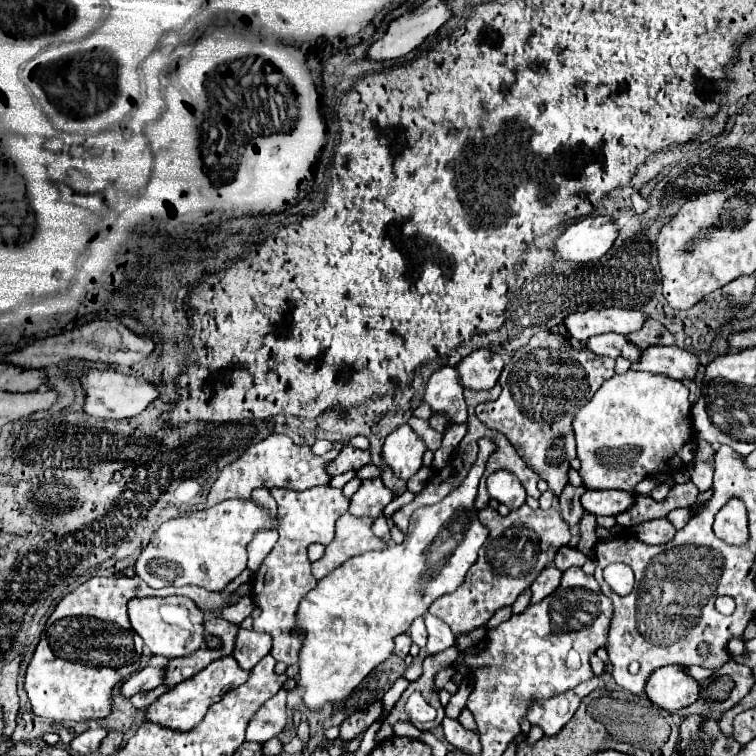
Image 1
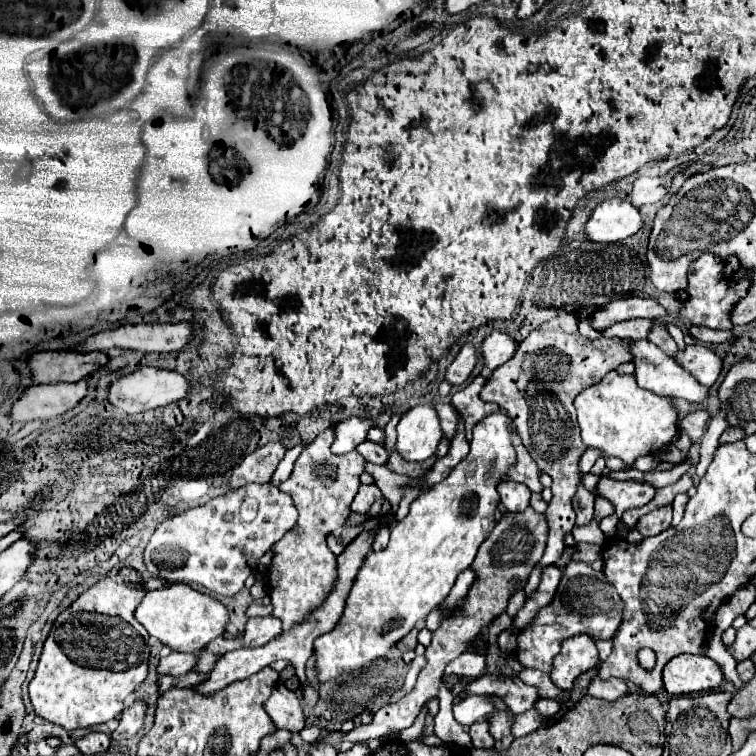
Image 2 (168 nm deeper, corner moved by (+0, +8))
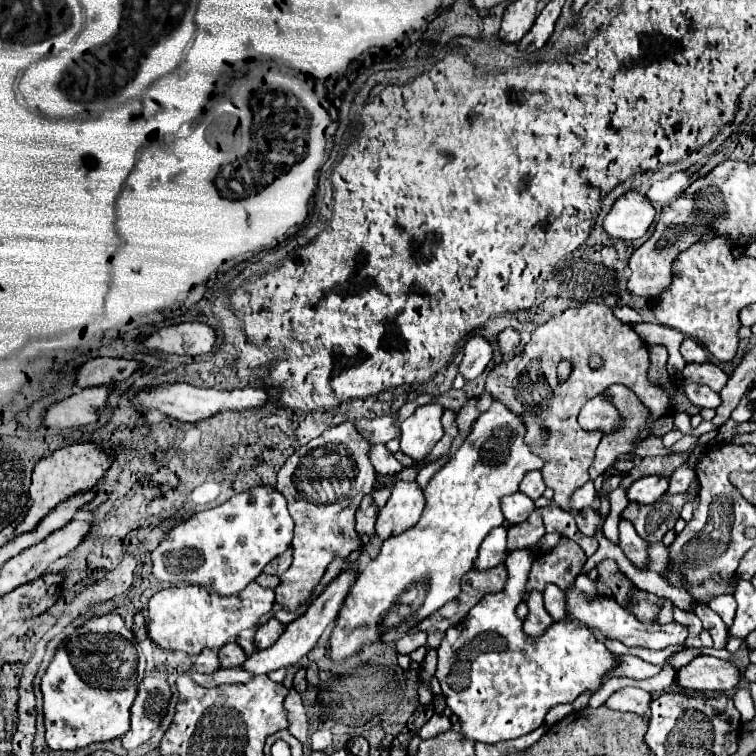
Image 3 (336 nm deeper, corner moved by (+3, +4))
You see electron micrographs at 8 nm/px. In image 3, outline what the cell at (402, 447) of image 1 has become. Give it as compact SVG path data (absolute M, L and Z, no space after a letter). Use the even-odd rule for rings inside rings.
M439 402L419 406L407 420L401 422L401 450L415 462L423 460L441 440L441 416L445 408Z

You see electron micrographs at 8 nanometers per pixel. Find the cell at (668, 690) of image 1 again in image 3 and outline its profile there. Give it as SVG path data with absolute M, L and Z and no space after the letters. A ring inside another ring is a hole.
M701 654L691 664L681 668L675 680L679 686L689 690L727 692L739 684L739 676L739 668L733 662Z

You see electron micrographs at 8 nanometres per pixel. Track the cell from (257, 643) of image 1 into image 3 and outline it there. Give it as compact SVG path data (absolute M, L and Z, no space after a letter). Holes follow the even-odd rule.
M271 618L267 624L259 626L257 636L255 636L255 644L257 644L257 648L259 648L259 650L263 650L263 648L273 646L273 644L275 644L275 640L283 634L283 630L285 630L285 626L283 626L281 622L277 622L275 618Z

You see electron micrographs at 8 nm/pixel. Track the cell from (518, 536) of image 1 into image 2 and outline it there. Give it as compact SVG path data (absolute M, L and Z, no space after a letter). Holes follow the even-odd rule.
M532 506L526 512L518 512L518 514L506 512L506 514L502 514L502 518L496 522L494 530L482 542L482 546L476 554L476 560L472 562L472 570L476 574L476 580L474 580L470 592L460 602L460 606L446 620L442 620L440 628L432 634L432 644L426 648L428 662L426 662L424 670L418 674L418 682L416 682L414 690L408 696L404 696L402 700L398 700L396 704L382 706L374 714L370 724L362 724L362 726L358 726L358 728L354 728L352 732L346 732L346 734L340 732L340 730L328 732L326 736L318 738L318 742L338 748L342 742L356 744L356 742L362 742L362 740L382 738L392 728L404 730L404 728L412 726L416 716L420 714L424 702L438 692L438 684L440 684L440 678L442 678L442 672L444 672L446 664L450 660L458 658L462 652L466 652L470 642L476 636L480 636L490 626L490 622L506 610L508 598L514 594L514 590L510 590L510 582L514 582L514 578L528 578L530 576L530 570L534 570L534 566L538 564L538 558L542 558L542 554L544 554L546 534L548 534L546 516L532 510Z

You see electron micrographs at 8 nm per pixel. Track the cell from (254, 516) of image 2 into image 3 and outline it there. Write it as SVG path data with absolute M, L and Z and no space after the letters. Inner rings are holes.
M259 486L253 492L235 494L221 506L197 512L175 526L151 554L153 574L175 586L189 582L221 596L231 596L253 582L273 558L291 546L291 540L293 518L287 512L285 496L275 488Z

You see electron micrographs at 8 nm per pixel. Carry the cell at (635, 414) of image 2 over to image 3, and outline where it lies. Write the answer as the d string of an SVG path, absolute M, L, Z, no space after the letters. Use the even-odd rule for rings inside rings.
M603 394L591 398L579 414L579 424L583 430L603 430L605 434L609 434L617 426L617 422L619 422L619 412L611 404L611 400L605 398Z

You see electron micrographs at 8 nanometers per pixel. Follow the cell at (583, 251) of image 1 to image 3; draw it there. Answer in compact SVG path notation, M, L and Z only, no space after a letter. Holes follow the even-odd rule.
M629 190L615 200L611 212L603 222L603 228L613 238L635 240L649 230L653 220L655 220L655 208L651 200L639 194L637 190Z

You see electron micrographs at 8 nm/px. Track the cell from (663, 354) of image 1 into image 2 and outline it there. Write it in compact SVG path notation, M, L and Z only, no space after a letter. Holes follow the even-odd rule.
M690 344L684 350L678 350L674 360L702 386L712 386L722 368L722 360L704 344Z

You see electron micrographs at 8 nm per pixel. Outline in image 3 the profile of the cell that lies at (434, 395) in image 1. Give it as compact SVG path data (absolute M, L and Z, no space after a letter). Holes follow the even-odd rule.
M473 336L465 344L465 356L459 366L459 374L463 374L467 380L473 380L483 374L487 364L491 362L493 348L485 336Z

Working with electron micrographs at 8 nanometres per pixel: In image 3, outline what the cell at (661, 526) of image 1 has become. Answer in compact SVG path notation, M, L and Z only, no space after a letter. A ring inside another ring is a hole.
M683 492L683 494L669 494L669 496L663 496L659 500L659 504L637 504L637 502L631 502L619 518L623 520L629 520L637 534L653 544L653 542L661 542L661 538L673 530L675 522L679 520L681 516L681 508L683 504L687 502L689 494Z

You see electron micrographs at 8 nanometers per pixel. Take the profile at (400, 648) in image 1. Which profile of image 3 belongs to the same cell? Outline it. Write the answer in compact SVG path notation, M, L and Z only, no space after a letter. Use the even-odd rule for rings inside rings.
M415 632L415 634L405 634L399 642L397 642L397 652L399 654L411 654L413 650L427 646L427 634L423 632Z

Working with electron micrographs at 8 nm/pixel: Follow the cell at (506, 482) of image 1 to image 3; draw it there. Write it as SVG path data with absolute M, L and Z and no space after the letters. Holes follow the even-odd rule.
M515 492L515 494L509 494L501 500L501 508L503 508L503 514L505 518L511 522L511 524L519 524L519 522L525 522L529 518L529 514L535 510L533 506L533 500L529 496L525 496L523 492Z

